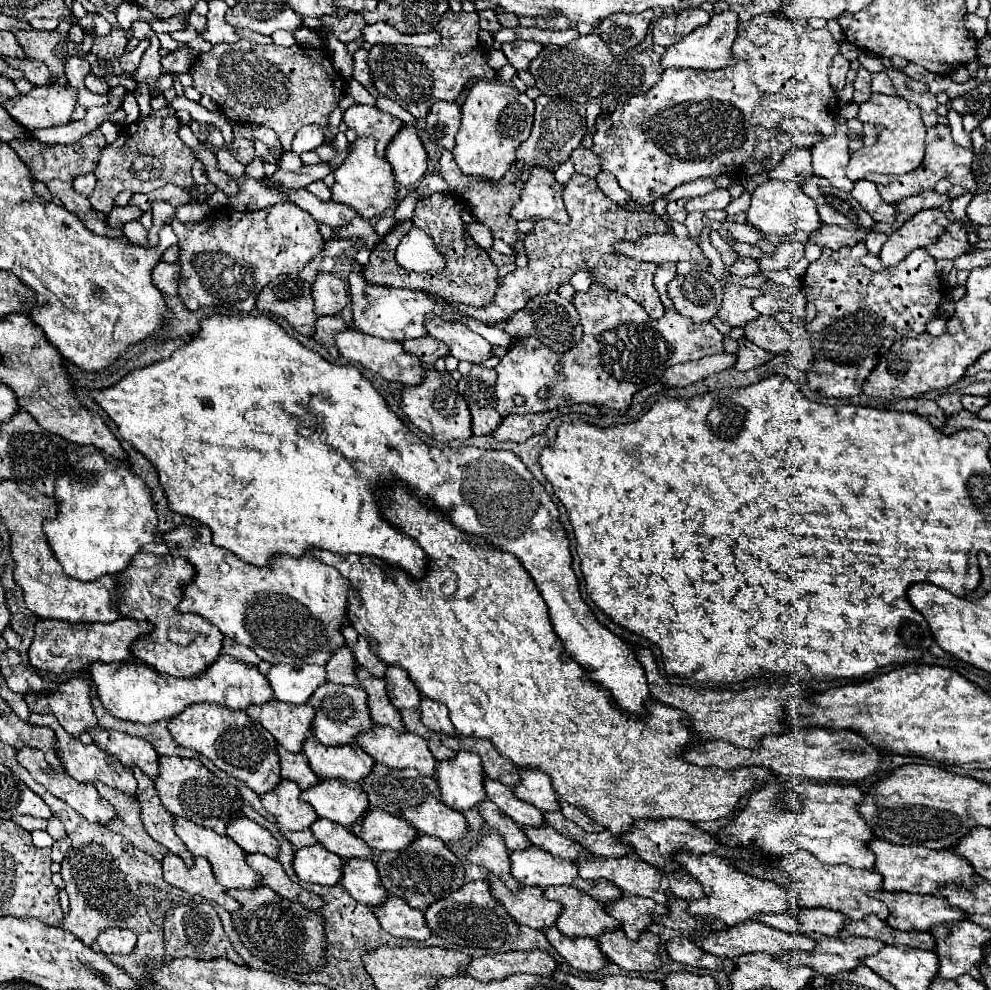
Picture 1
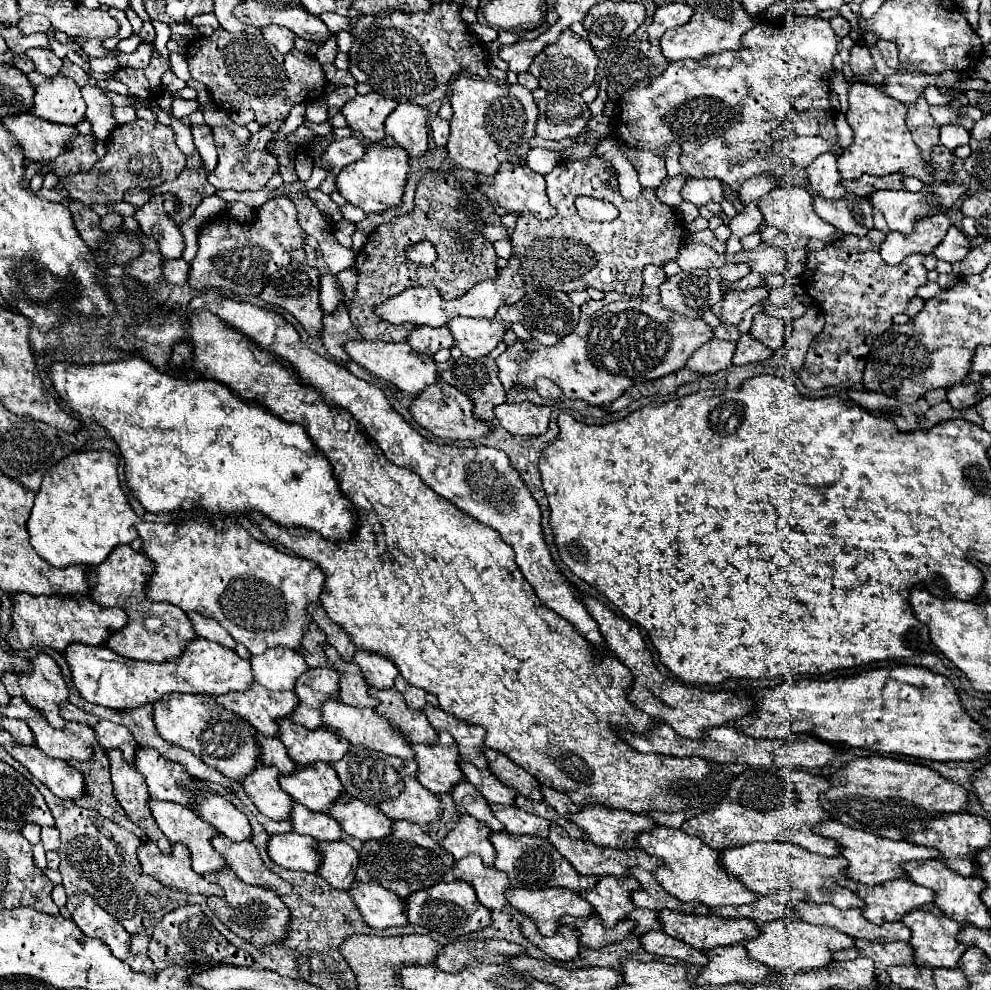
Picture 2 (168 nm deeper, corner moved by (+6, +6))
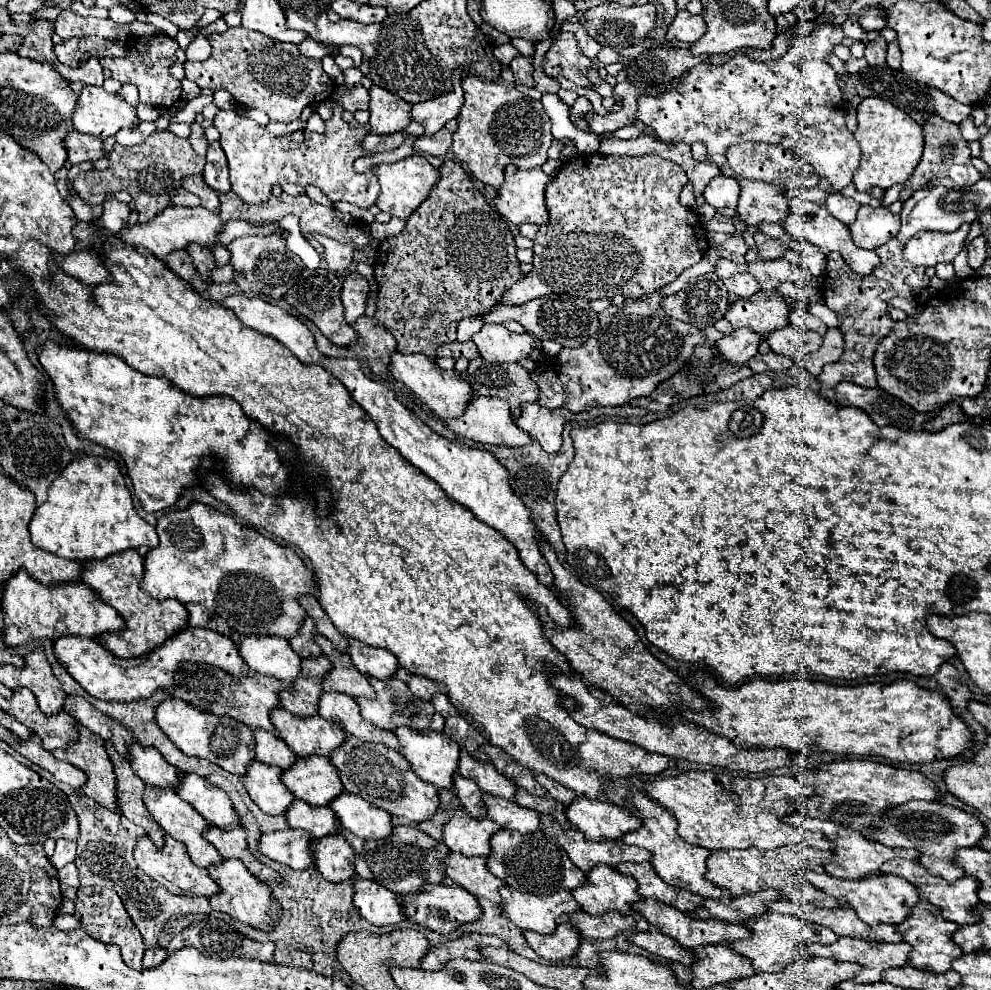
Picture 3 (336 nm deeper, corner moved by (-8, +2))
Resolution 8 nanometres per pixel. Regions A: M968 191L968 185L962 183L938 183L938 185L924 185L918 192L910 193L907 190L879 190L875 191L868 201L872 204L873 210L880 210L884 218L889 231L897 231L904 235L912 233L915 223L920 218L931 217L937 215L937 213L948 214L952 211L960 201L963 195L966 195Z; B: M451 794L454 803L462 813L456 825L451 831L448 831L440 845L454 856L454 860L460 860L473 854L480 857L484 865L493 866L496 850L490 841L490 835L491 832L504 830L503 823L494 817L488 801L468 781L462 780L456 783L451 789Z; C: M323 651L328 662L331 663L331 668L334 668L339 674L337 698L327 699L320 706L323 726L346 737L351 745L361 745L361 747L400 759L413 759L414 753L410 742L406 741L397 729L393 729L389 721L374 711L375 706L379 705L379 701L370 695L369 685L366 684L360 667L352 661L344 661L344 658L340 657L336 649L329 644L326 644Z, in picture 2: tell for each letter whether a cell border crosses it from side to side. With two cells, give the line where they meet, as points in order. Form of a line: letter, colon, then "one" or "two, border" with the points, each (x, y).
A: one
B: two, border (462, 812), (464, 811), (477, 820), (482, 821), (491, 831)
C: two, border (336, 699), (353, 706), (373, 708)

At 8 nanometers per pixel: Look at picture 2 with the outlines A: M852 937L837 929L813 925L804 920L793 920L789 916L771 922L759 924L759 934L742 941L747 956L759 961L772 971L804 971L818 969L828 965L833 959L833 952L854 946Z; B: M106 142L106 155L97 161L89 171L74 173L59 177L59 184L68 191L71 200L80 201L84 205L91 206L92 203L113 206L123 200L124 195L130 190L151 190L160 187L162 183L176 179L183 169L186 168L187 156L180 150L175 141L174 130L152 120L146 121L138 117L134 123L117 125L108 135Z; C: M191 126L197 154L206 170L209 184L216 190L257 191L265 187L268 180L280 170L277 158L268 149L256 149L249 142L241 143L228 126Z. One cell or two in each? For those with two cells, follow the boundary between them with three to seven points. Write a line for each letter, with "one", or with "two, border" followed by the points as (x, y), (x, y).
A: one
B: one
C: two, border (211, 127), (217, 161), (211, 172), (207, 174)

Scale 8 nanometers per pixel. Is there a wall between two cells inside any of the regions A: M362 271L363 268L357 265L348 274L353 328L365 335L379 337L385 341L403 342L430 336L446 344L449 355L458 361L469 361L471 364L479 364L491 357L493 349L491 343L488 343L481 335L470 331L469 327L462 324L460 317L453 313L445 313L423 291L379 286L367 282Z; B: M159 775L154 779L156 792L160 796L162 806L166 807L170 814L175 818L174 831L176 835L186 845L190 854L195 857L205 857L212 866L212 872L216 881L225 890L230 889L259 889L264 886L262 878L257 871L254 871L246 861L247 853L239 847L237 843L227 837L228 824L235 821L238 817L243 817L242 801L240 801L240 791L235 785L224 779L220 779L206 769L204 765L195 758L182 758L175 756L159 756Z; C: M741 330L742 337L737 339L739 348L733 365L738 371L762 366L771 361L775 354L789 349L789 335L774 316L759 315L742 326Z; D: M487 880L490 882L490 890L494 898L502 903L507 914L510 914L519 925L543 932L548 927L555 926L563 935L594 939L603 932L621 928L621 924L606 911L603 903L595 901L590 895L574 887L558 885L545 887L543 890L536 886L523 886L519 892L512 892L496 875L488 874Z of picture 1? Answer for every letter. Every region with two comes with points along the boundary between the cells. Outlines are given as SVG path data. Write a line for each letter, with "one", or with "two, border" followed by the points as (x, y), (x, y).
A: two, border (459, 321), (446, 320), (437, 314), (430, 313), (424, 319), (427, 335)
B: two, border (175, 818), (185, 817), (226, 836)
C: two, border (741, 337), (751, 340), (774, 354)
D: two, border (543, 890), (542, 893), (547, 898), (561, 905), (561, 910), (554, 921), (555, 925)

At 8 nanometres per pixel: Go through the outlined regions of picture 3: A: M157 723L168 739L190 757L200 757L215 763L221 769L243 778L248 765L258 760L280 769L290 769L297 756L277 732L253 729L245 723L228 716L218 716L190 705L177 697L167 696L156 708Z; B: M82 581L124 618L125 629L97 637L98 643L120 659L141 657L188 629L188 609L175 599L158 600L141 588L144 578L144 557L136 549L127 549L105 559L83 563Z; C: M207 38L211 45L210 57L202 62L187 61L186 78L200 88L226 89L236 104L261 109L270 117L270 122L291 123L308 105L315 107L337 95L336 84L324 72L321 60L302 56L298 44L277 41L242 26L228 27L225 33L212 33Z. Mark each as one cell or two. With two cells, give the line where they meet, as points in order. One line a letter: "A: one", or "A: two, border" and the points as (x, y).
A: two, border (253, 729), (254, 744), (255, 759)
B: one
C: one

